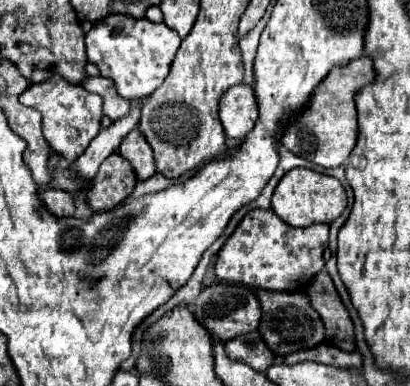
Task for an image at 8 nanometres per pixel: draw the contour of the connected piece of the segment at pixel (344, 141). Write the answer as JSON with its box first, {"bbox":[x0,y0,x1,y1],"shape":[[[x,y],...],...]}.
{"bbox":[280,55,374,169],"shape":[[[366,55],[352,59],[346,67],[334,67],[334,71],[330,71],[330,75],[322,79],[318,91],[314,91],[314,99],[310,99],[310,107],[306,107],[302,115],[296,115],[290,125],[282,127],[280,143],[286,149],[290,149],[294,155],[300,155],[324,169],[344,165],[358,137],[354,93],[372,79],[374,79],[374,65],[372,59]]]}

